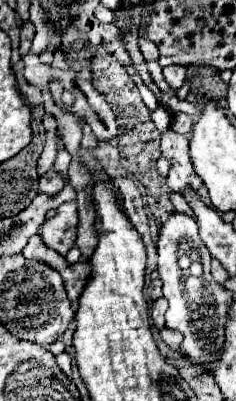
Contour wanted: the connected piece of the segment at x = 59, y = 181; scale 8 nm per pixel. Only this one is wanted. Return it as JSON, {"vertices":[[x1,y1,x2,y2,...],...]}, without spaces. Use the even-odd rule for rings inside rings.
{"vertices":[[50,169,42,179,40,179,40,193,46,193,46,195,56,195,60,193,64,187,64,179,54,171]]}

